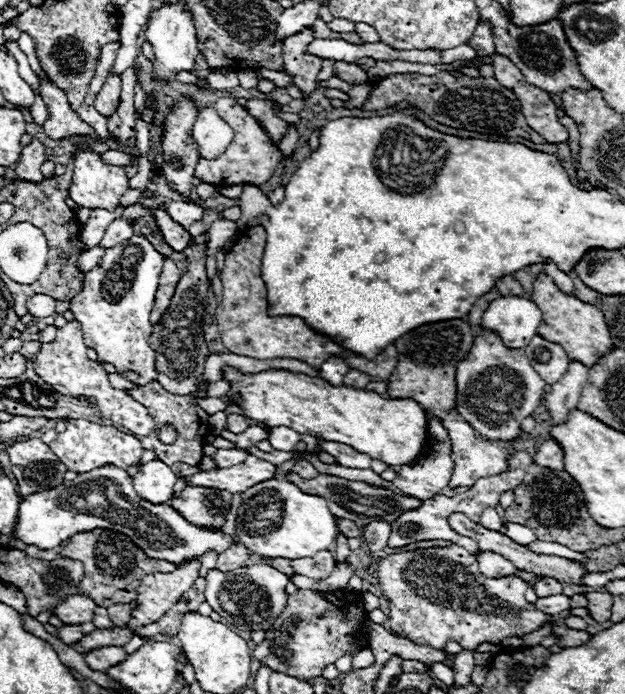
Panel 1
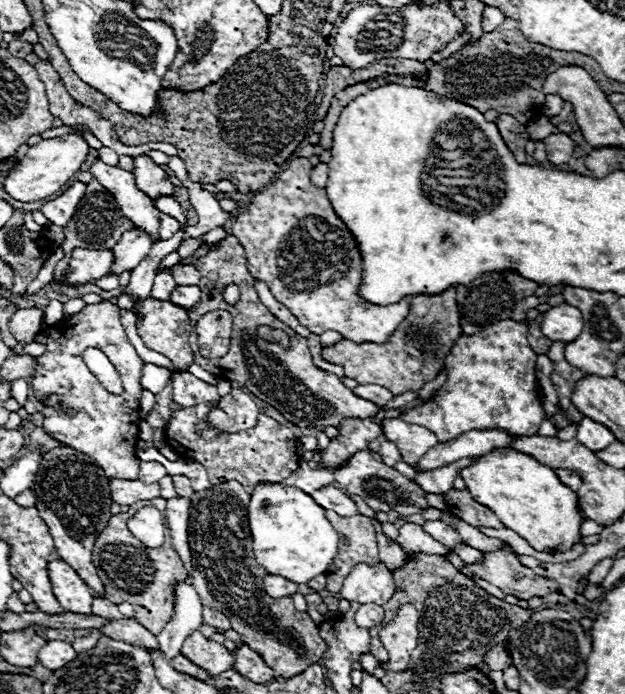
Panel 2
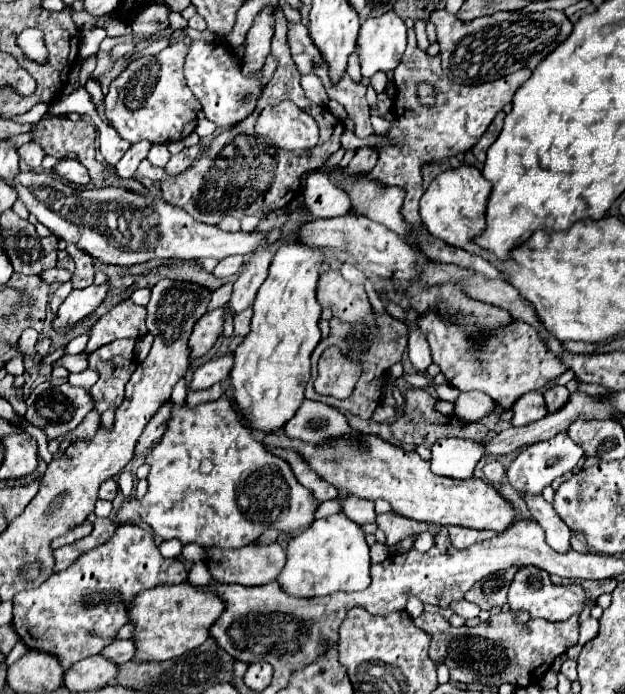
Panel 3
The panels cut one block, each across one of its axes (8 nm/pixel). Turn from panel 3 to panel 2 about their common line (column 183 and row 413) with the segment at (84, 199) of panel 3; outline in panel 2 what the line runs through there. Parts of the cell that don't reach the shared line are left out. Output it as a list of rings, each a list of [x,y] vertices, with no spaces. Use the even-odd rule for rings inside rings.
[[[232,388],[230,394],[222,396],[218,406],[212,408],[212,412],[208,414],[208,422],[216,430],[232,434],[254,428],[258,414],[260,410],[248,394],[240,388]]]

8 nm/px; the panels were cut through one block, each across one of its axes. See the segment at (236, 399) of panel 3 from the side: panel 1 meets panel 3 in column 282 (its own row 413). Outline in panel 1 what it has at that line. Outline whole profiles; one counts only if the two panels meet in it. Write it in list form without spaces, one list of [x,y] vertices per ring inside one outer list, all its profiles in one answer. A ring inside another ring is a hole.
[[[224,366],[224,380],[230,382],[228,396],[244,416],[268,426],[286,426],[298,434],[348,444],[358,452],[378,458],[388,466],[412,464],[426,448],[426,410],[410,398],[384,398],[376,392],[332,386],[320,376],[306,376],[290,370],[264,370],[242,374]]]

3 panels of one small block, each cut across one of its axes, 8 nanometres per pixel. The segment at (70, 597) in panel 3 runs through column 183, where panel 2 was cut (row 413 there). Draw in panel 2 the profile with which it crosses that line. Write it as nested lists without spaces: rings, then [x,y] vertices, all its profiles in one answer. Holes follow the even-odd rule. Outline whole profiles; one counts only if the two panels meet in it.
[[[554,342],[554,346],[550,346],[550,350],[548,350],[548,358],[554,364],[552,384],[554,384],[554,390],[556,390],[556,396],[558,396],[560,410],[566,414],[568,422],[578,426],[582,422],[582,412],[576,406],[572,406],[570,398],[572,398],[576,382],[586,378],[588,372],[578,370],[576,366],[568,366],[564,350],[566,350],[566,342]]]

